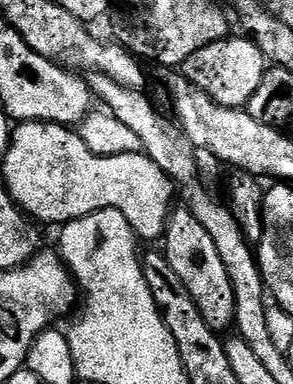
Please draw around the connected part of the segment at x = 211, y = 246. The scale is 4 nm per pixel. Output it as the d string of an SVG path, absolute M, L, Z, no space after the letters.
M181 206L170 211L165 222L163 233L163 255L171 270L175 270L175 278L183 282L183 290L189 292L199 314L205 319L209 328L214 332L224 333L224 328L234 323L233 315L233 287L227 278L227 272L223 266L219 252L215 250L215 242L211 242L211 234L199 226L196 218L189 213L189 209Z

